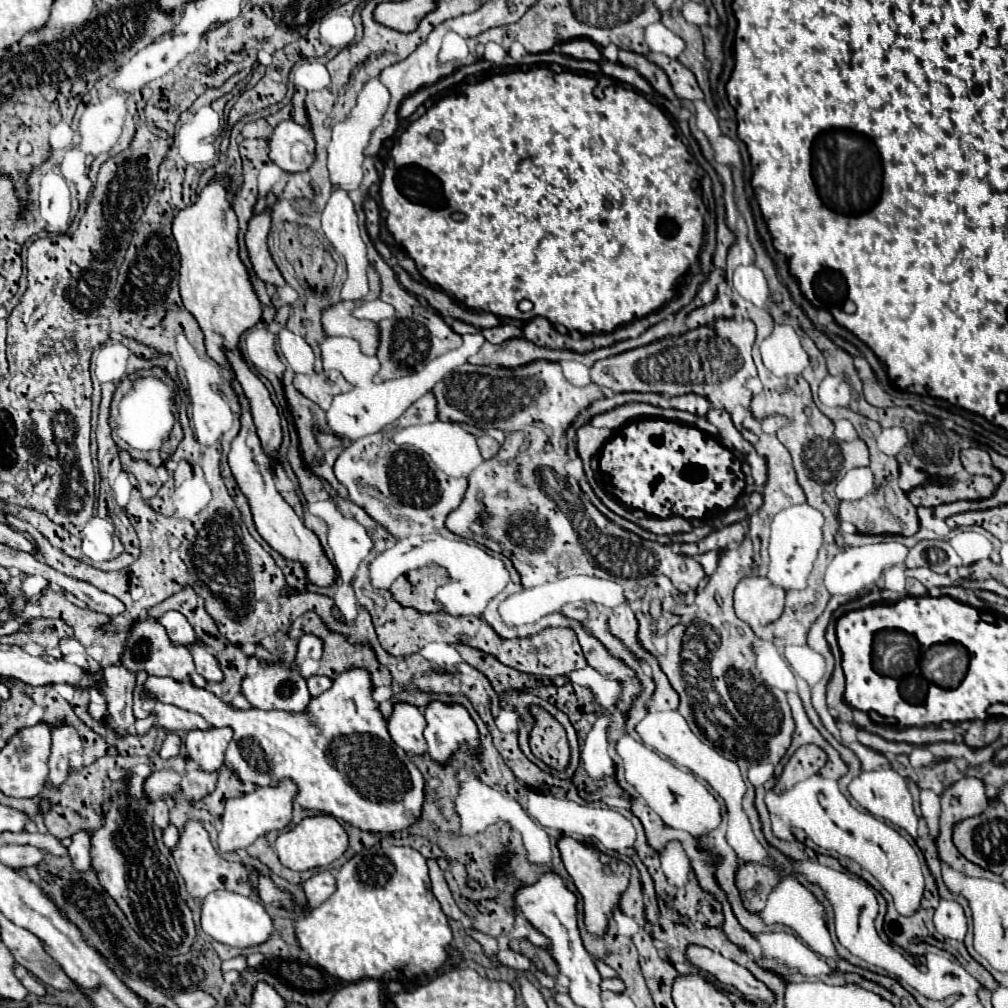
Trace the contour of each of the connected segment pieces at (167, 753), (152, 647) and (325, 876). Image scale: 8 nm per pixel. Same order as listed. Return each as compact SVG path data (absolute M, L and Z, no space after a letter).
M168 733L166 739L161 746L159 752L160 757L168 759L178 755L180 752L181 745L181 739L176 733Z
M146 616L144 620L136 622L130 636L128 636L128 642L124 646L124 654L122 654L122 664L128 668L128 670L146 670L148 674L154 674L154 676L172 676L180 682L188 682L190 680L190 674L194 674L194 662L192 662L192 656L190 652L184 648L184 646L176 646L170 642L170 636L166 634L166 628L152 616Z
M328 870L314 874L310 880L304 882L304 892L306 892L310 908L320 906L332 892L336 892L336 878L334 878L334 874L328 872Z

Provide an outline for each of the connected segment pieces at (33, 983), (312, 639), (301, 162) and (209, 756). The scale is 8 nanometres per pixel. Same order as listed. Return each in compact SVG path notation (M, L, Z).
M16 964L16 978L22 982L22 986L28 990L28 992L32 992L32 994L36 994L36 996L46 996L46 988L44 988L44 984L40 984L24 966L20 966L20 964Z
M304 634L298 642L298 660L296 660L296 668L300 666L302 660L306 658L320 658L324 650L324 642L322 638L318 638L316 634Z
M280 122L270 136L270 160L286 172L304 172L314 160L312 132L296 122Z
M208 728L208 730L190 730L186 734L186 748L188 756L198 760L202 770L206 772L216 772L224 764L224 752L228 742L232 740L232 728Z

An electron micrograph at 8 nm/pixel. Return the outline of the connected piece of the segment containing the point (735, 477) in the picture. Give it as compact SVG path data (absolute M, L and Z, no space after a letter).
M642 418L618 428L600 454L600 472L604 482L602 486L608 494L616 496L626 506L644 510L658 518L668 518L672 514L688 520L704 518L706 514L720 516L722 510L728 512L736 504L746 486L742 464L736 462L732 450L726 450L716 436L702 432L696 426L662 418Z

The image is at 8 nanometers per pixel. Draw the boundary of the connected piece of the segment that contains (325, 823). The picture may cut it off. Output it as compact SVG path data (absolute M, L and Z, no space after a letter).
M316 814L304 818L300 824L294 828L282 832L276 842L274 850L284 866L290 870L308 870L308 868L324 868L338 860L348 848L348 832L346 828L330 814Z

